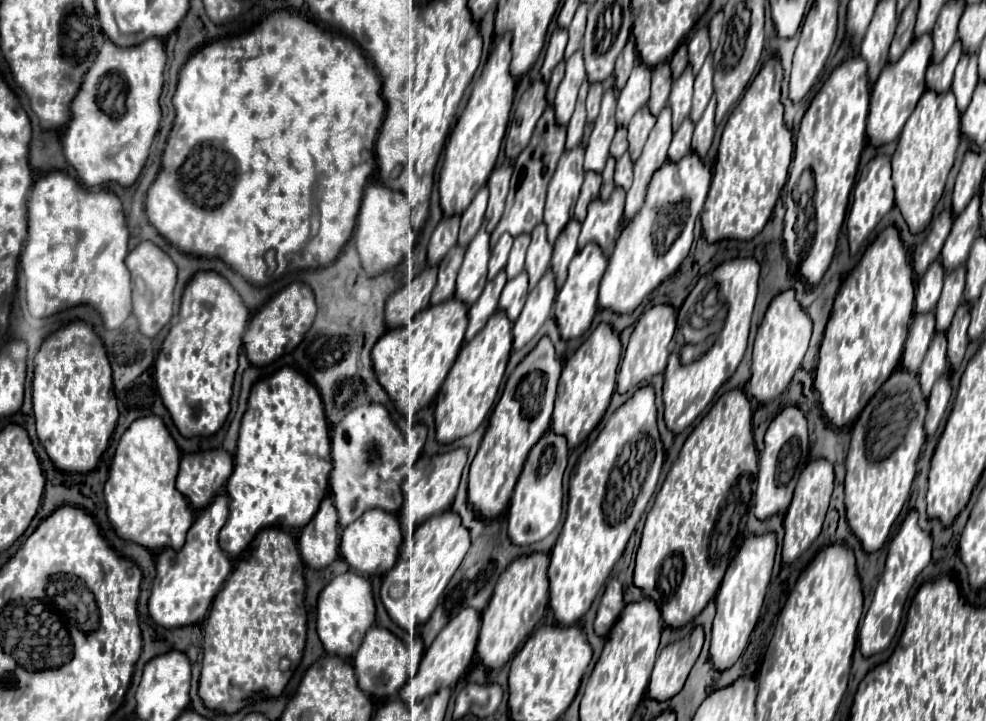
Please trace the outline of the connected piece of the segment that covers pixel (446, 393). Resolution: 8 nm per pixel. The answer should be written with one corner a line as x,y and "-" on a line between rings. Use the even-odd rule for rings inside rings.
502,311
494,313
494,317
490,317
490,321
486,323
486,329
482,329
478,337
474,337
460,349
436,399
434,417
436,417
436,439
440,443
448,443
458,437
474,433
478,425
484,421
484,417
490,413
510,357
510,349
512,349
512,323

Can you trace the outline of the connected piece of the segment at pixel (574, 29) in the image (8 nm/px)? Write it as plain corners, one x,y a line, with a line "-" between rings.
584,1
578,5
576,13
574,13
574,19
568,27
568,45
566,45
566,59
580,47
580,41
582,41
582,35
584,35
584,27
586,27
586,13
588,13
588,7

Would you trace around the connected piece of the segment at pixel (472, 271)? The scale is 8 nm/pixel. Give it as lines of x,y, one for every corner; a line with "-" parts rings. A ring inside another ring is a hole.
486,221
482,223
482,229
476,233
472,243
466,249
464,263
458,273
456,281
456,297
468,305
472,305
484,285
486,285
486,273
488,273
488,259
490,259
490,235
486,231

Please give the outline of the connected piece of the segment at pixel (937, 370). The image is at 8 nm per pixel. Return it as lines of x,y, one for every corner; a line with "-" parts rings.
936,333
930,349
918,369
918,377
920,377
920,385
922,385
922,393
924,397
930,395
930,389
934,385
934,381
948,369
948,359
946,359
946,335
944,333

